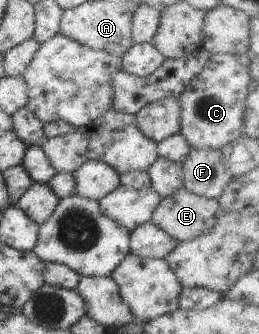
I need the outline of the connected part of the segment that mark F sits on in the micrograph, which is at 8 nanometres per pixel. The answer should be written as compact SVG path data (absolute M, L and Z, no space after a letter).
M190 150L182 162L185 190L208 199L221 198L222 189L234 178L225 170L220 150Z

